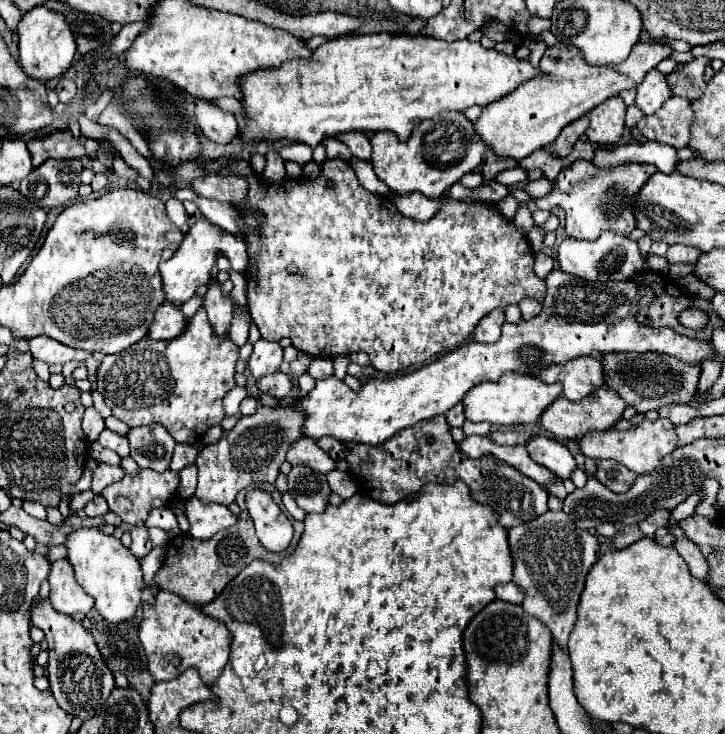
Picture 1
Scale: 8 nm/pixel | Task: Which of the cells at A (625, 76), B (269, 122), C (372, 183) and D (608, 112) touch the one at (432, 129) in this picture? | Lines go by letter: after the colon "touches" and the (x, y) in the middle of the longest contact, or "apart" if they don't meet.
A: touches (478, 136)
B: touches (415, 127)
C: touches (378, 177)
D: apart

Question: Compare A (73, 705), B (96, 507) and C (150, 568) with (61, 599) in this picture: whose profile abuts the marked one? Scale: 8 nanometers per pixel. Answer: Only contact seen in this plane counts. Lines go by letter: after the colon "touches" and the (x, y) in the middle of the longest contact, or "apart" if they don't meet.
A: touches (56, 609)
B: apart
C: apart

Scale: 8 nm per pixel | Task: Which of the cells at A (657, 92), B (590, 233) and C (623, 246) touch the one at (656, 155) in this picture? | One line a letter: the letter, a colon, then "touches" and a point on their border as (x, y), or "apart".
A: apart
B: touches (624, 163)
C: apart

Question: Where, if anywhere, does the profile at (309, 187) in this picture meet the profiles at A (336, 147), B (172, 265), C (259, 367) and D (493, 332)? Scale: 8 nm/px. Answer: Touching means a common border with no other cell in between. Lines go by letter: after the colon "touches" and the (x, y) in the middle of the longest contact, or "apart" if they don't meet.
A: touches (339, 158)
B: touches (248, 255)
C: touches (269, 340)
D: touches (483, 317)

